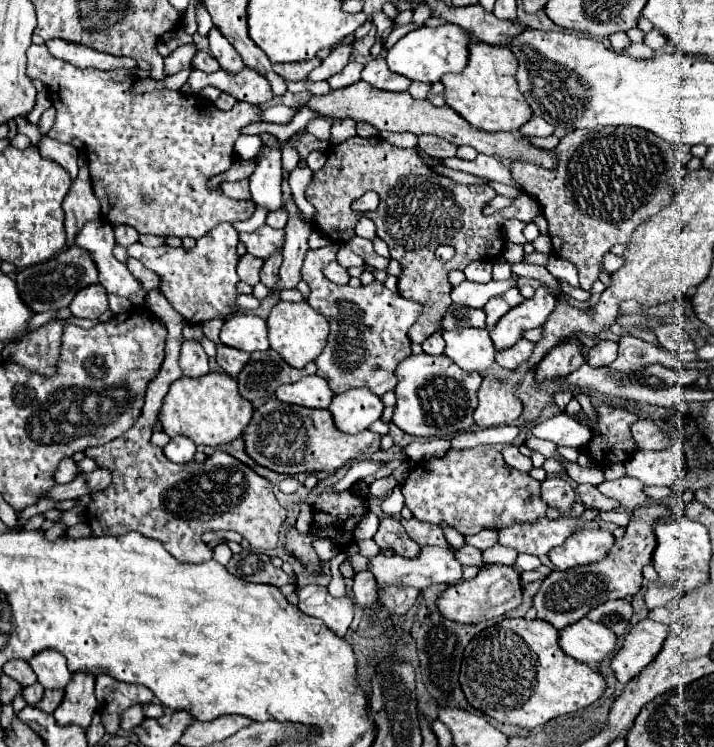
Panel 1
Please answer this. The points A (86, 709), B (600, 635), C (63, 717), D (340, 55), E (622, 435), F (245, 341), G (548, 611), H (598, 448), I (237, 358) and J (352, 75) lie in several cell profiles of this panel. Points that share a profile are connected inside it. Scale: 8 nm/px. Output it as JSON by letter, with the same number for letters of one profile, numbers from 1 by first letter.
{"A":1,"B":2,"C":1,"D":3,"E":4,"F":5,"G":6,"H":4,"I":7,"J":8}

